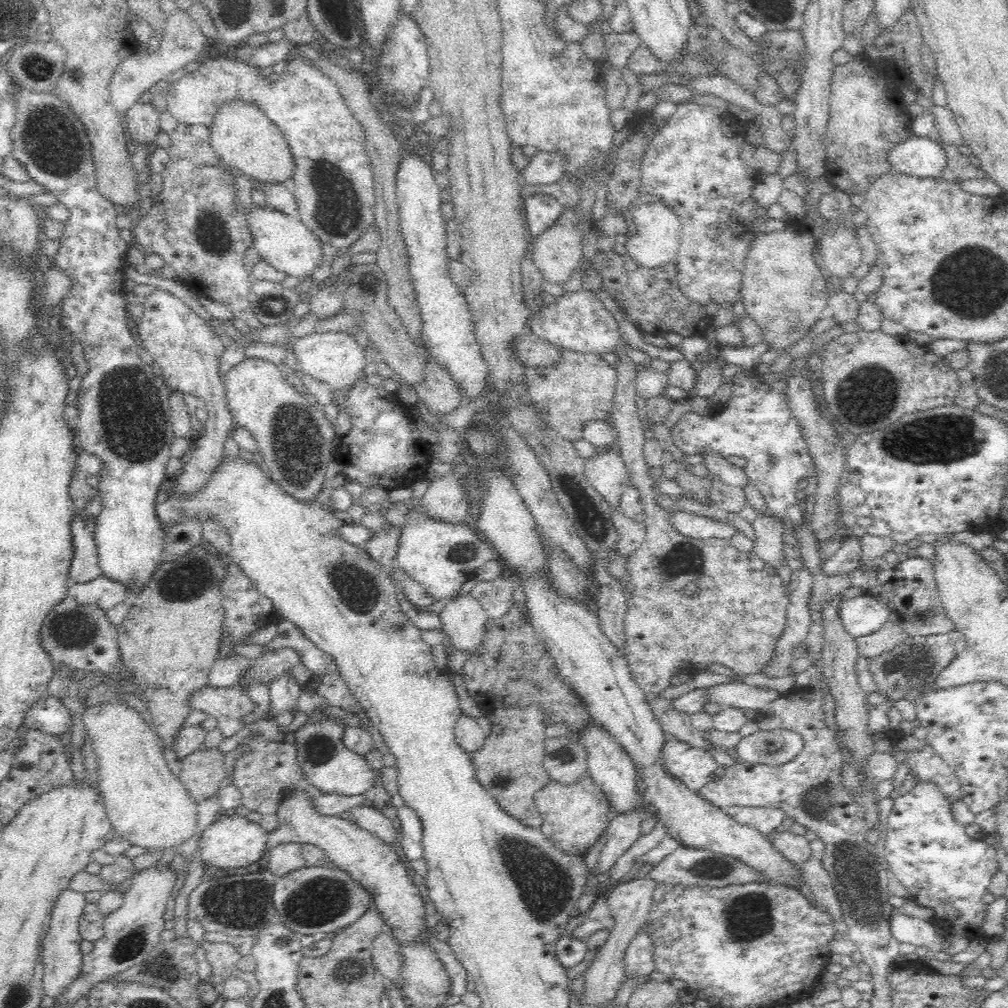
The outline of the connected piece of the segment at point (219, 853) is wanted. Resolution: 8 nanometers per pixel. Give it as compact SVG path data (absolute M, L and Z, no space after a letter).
M222 813L202 834L197 855L207 866L221 868L232 873L234 868L246 868L250 864L265 861L269 850L268 836L269 834L259 824L252 823L246 817L236 813L228 817Z

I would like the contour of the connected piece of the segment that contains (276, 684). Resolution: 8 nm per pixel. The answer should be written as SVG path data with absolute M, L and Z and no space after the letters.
M290 672L280 675L274 679L274 682L270 682L268 692L270 718L291 710L299 710L302 687L298 686L296 679L292 677Z

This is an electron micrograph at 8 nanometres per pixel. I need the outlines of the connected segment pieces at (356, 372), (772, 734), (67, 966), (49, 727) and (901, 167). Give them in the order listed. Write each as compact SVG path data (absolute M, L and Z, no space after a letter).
M336 331L314 332L295 339L294 355L298 373L308 374L318 382L326 382L333 392L356 386L365 379L364 368L369 364L365 350L354 340L353 335Z
M758 731L741 738L735 749L739 761L754 766L783 766L803 750L803 739L794 731Z
M64 890L54 904L52 916L50 916L50 928L46 932L45 940L42 942L42 960L44 965L43 989L46 996L50 998L60 998L64 990L71 986L71 983L81 973L82 952L82 935L80 935L80 916L87 904L83 893L70 890Z
M49 695L29 708L24 726L65 739L73 728L73 717L57 697Z
M913 134L892 146L888 161L895 171L918 178L938 178L947 167L946 151L940 142Z

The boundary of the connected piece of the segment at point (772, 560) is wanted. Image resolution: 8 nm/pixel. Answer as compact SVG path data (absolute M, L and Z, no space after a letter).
M757 514L752 522L754 528L755 555L771 566L775 571L780 566L788 566L784 552L784 529L782 524L772 516Z

